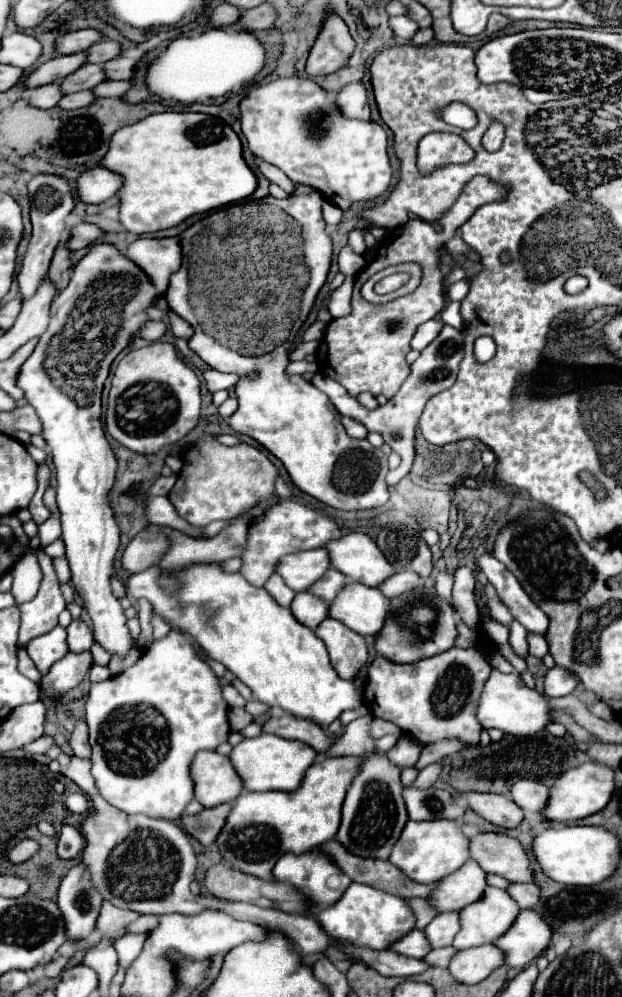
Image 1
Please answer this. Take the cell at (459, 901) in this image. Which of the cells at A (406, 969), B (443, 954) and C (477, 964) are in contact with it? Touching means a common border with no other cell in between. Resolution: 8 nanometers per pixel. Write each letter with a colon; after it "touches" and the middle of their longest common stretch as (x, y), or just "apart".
A: apart
B: apart
C: apart

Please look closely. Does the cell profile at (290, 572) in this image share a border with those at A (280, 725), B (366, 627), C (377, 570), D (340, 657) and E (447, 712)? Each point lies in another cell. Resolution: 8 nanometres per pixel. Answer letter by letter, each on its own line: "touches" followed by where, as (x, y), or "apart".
A: apart
B: apart
C: touches (330, 556)
D: apart
E: apart

